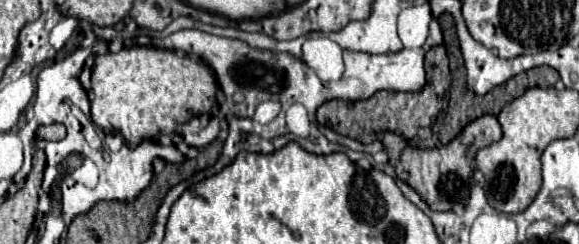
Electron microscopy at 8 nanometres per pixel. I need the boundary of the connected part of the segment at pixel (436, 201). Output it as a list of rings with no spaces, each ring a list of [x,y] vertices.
[[[483,115],[475,121],[471,121],[451,143],[435,149],[417,149],[407,145],[407,141],[391,131],[383,135],[383,147],[389,155],[389,163],[393,165],[397,177],[405,181],[409,187],[413,187],[421,199],[433,209],[433,211],[449,211],[455,203],[467,203],[469,199],[469,181],[473,177],[473,159],[475,153],[481,147],[487,147],[503,137],[501,125],[495,115]]]

